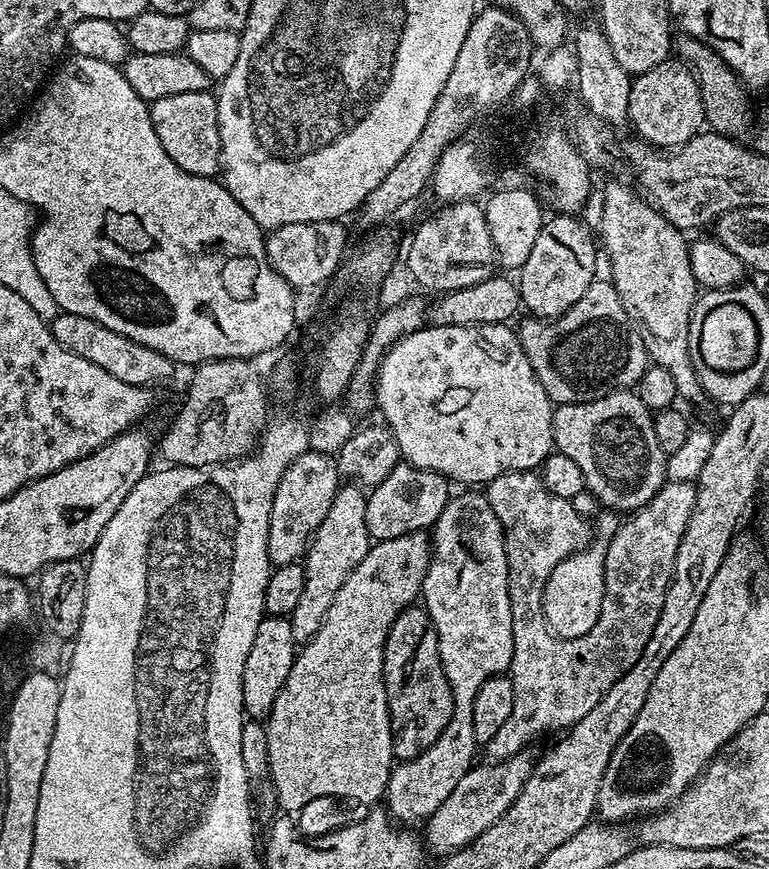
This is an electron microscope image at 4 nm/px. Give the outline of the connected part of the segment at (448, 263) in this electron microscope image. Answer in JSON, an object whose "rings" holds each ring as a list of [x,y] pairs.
{"rings":[[[475,199],[457,200],[443,205],[437,216],[429,218],[420,225],[408,244],[408,272],[425,288],[425,293],[443,294],[444,286],[450,286],[450,274],[454,268],[462,268],[462,262],[470,262],[470,266],[489,266],[496,260],[496,247],[490,238],[490,226],[484,217],[484,209]]]}

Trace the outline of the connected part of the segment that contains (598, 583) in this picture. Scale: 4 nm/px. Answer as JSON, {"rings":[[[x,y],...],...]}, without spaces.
{"rings":[[[600,510],[596,516],[596,524],[594,520],[595,539],[591,541],[590,546],[558,562],[558,566],[554,566],[554,570],[548,576],[544,591],[546,622],[549,629],[564,640],[573,640],[582,634],[590,634],[590,630],[594,630],[594,622],[598,622],[604,597],[605,542],[616,535],[617,527],[617,513],[611,510]]]}

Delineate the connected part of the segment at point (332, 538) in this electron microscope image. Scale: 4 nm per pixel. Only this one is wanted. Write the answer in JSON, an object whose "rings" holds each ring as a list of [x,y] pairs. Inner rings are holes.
{"rings":[[[344,486],[337,492],[326,518],[322,518],[322,526],[312,535],[308,551],[302,557],[306,586],[302,589],[302,598],[298,606],[294,606],[291,614],[294,638],[298,642],[307,642],[322,626],[326,618],[326,610],[330,610],[330,602],[334,602],[334,594],[342,590],[342,582],[350,578],[354,566],[366,558],[370,547],[370,537],[366,526],[366,506],[368,497],[359,487]]]}

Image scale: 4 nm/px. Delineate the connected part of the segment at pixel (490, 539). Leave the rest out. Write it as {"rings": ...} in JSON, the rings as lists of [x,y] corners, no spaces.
{"rings":[[[464,490],[461,496],[453,495],[430,532],[432,542],[432,561],[428,564],[422,589],[422,607],[432,619],[434,630],[438,634],[438,654],[442,658],[442,670],[450,682],[454,698],[454,710],[446,730],[438,734],[438,742],[430,746],[418,758],[401,760],[395,765],[388,779],[386,808],[397,821],[427,821],[429,816],[450,798],[458,778],[473,767],[472,748],[472,707],[474,694],[490,678],[505,675],[511,669],[514,654],[514,630],[510,618],[510,594],[508,593],[508,563],[504,531],[498,522],[498,514],[490,506],[487,495],[480,490]]]}

